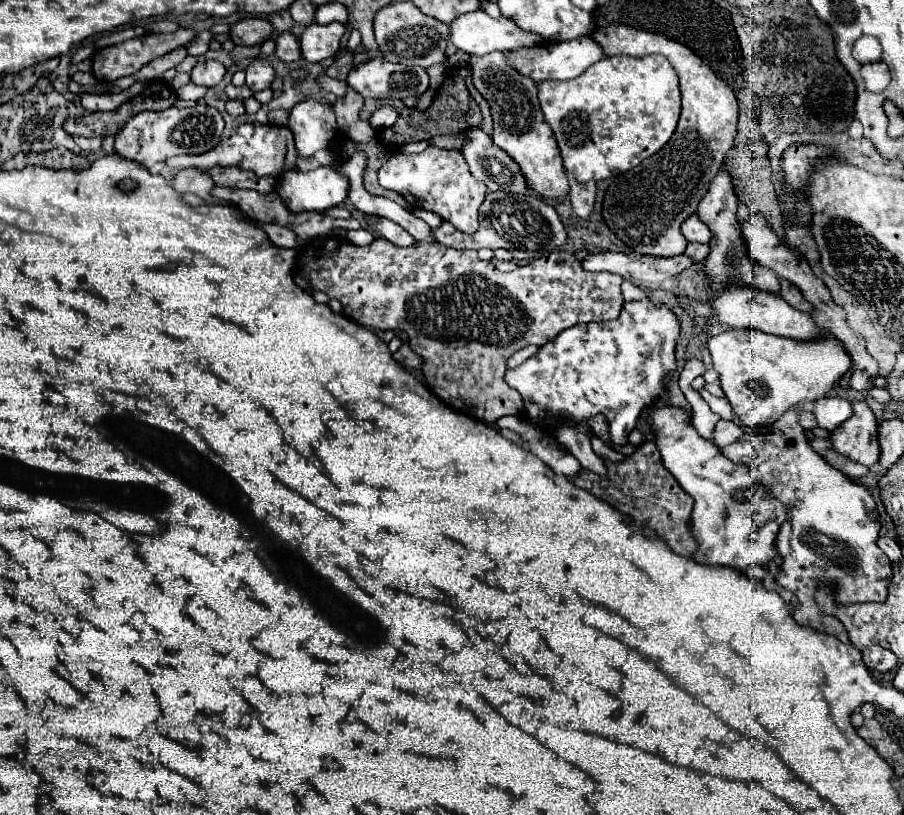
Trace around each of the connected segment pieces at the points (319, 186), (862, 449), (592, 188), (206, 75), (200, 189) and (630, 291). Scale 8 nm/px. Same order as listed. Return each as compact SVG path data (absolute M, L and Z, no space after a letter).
M328 166L312 172L288 170L278 178L276 192L292 212L324 212L344 202L348 196L348 180Z
M856 400L856 412L830 436L832 446L858 464L872 466L880 458L878 424L870 406Z
M568 174L570 180L570 202L574 212L580 218L588 218L594 208L594 196L596 196L596 182L586 182L580 184L572 174Z
M204 60L198 62L192 70L192 82L200 86L216 86L226 74L226 68L218 60Z
M184 168L184 170L180 170L178 174L176 174L176 178L174 178L174 188L178 190L178 192L188 192L188 194L196 194L196 196L200 196L202 200L206 200L206 202L218 202L216 198L212 198L210 196L210 188L214 186L214 182L212 182L212 178L206 174L206 172L202 172L202 170L194 170L194 168Z
M624 280L622 282L622 294L624 294L624 300L638 300L638 298L646 298L646 292L638 286L634 286L630 280Z

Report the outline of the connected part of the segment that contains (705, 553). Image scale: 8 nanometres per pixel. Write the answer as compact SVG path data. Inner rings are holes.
M656 406L648 418L656 436L656 446L664 466L678 484L694 498L692 534L700 544L694 560L708 566L730 566L744 570L750 564L766 564L776 556L776 534L786 520L786 506L776 500L770 490L762 488L750 476L748 468L730 462L720 448L704 440L692 426L688 410L678 406Z

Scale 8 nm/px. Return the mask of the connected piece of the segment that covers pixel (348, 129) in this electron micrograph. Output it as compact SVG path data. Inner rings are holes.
M348 88L346 98L336 100L334 112L336 112L336 122L338 128L348 136L354 138L354 142L368 142L374 138L374 128L370 128L368 122L360 122L360 110L364 106L364 98Z

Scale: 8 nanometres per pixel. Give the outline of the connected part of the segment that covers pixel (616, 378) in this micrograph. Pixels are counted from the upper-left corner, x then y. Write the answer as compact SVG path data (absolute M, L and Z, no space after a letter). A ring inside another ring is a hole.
M650 298L656 306L624 306L622 314L616 320L608 322L590 322L576 324L568 330L562 330L554 340L546 342L532 358L520 364L514 370L506 372L506 384L522 394L522 400L528 408L528 402L538 410L530 414L558 414L564 424L574 424L584 434L592 436L592 430L582 422L592 414L604 414L610 426L610 438L614 444L628 444L628 434L634 430L640 412L654 402L656 396L664 390L672 372L676 370L674 346L680 332L680 322L666 304Z

